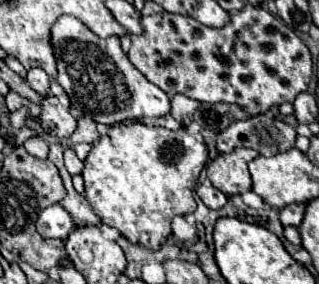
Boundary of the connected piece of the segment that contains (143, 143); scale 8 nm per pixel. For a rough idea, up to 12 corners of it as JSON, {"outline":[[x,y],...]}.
{"outline":[[116,123],[84,161],[104,225],[160,249],[206,143]]}

